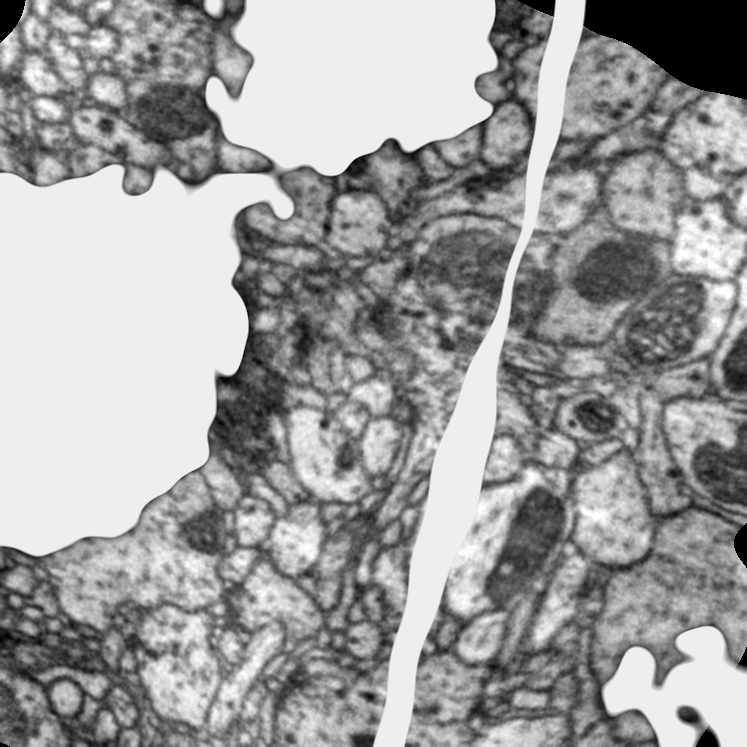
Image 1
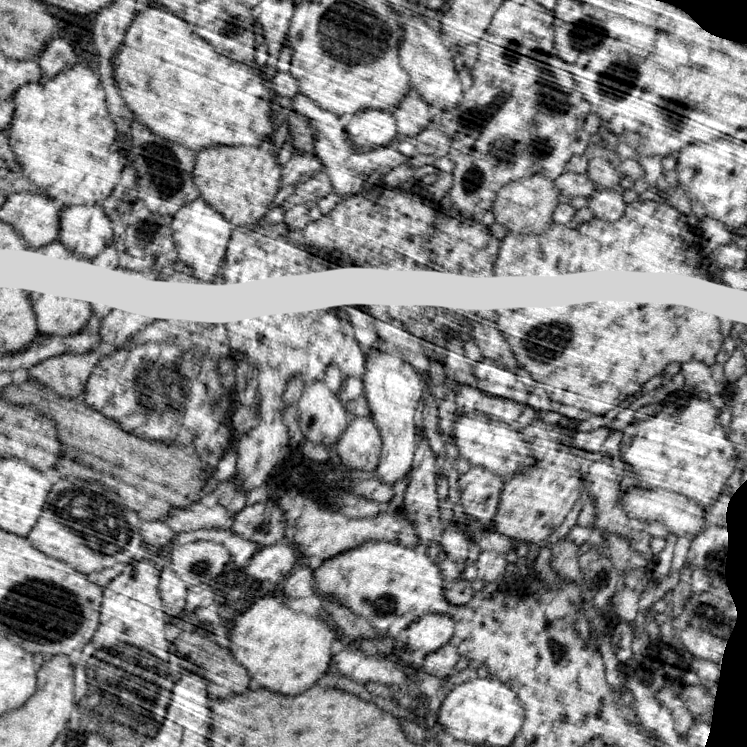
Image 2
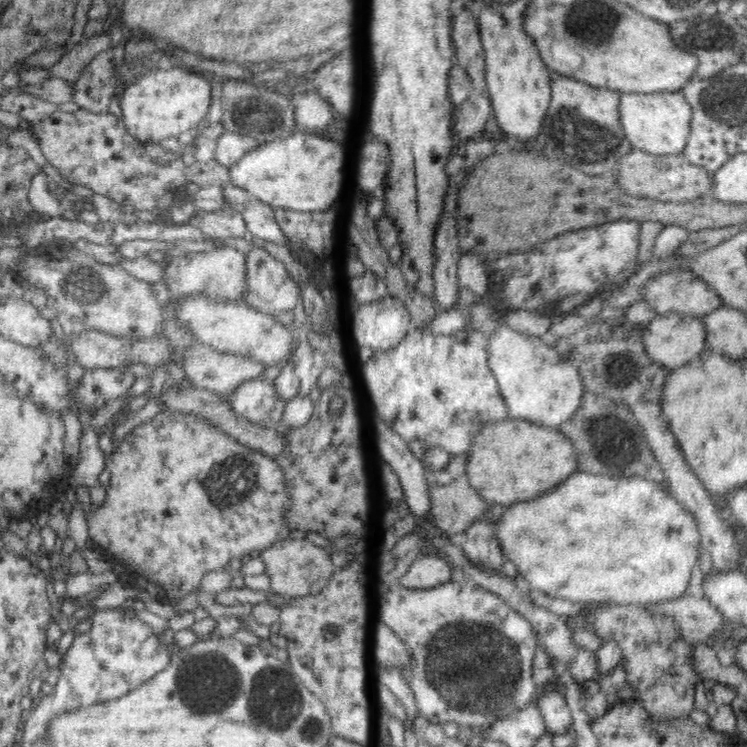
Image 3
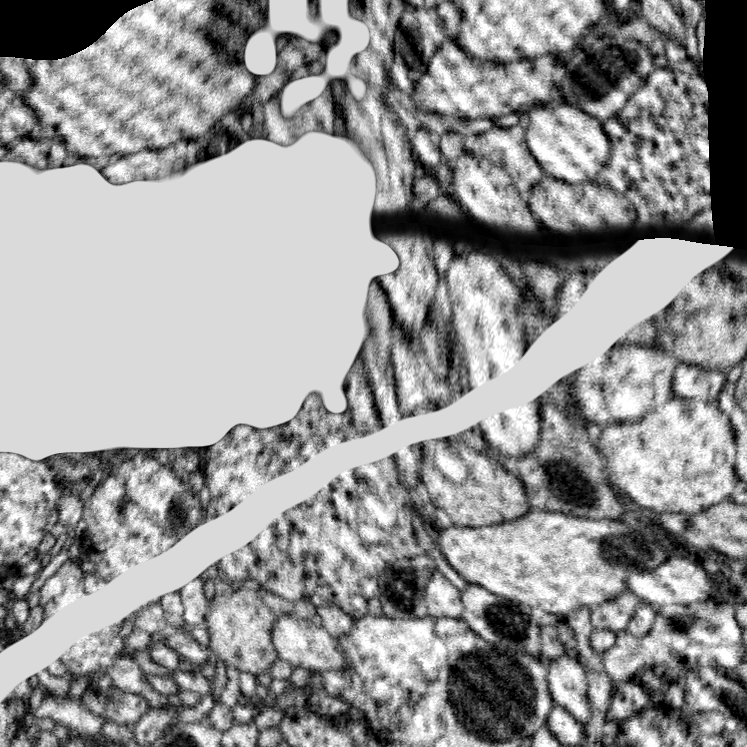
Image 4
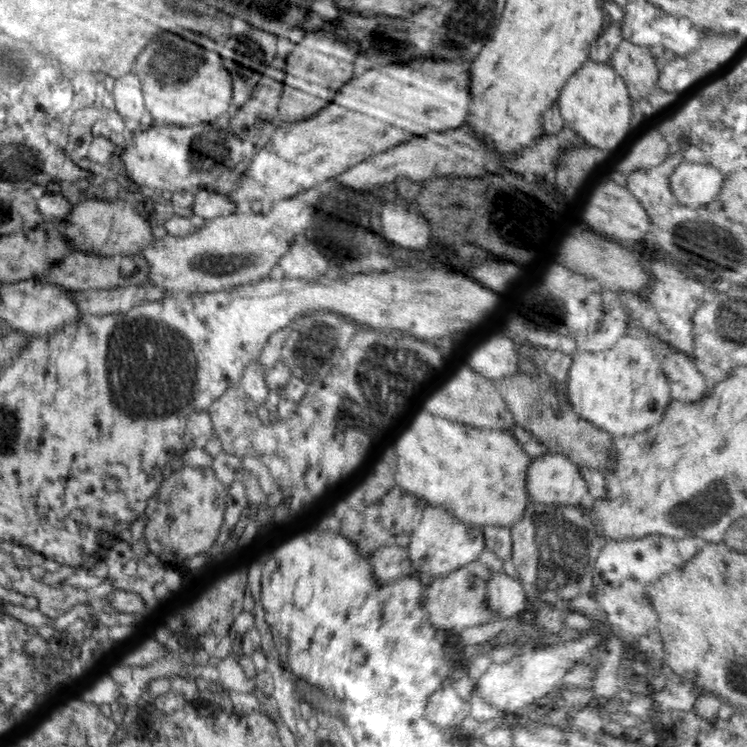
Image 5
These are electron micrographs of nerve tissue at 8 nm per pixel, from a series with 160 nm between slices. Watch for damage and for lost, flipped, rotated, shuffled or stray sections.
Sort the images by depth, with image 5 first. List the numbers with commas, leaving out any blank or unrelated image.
5, 4, 3, 2, 1

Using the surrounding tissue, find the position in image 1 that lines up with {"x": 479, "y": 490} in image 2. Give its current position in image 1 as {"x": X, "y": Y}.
{"x": 320, "y": 588}

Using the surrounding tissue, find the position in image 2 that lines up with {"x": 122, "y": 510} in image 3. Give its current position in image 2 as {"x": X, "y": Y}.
{"x": 673, "y": 338}

